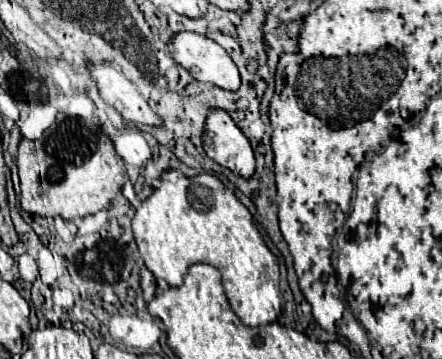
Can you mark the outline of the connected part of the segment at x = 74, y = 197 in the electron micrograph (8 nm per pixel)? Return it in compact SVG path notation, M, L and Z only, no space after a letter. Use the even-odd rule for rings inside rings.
M80 119L52 125L40 139L22 139L16 163L22 191L20 205L24 211L40 217L74 219L98 213L120 193L126 179L124 163L110 137Z

